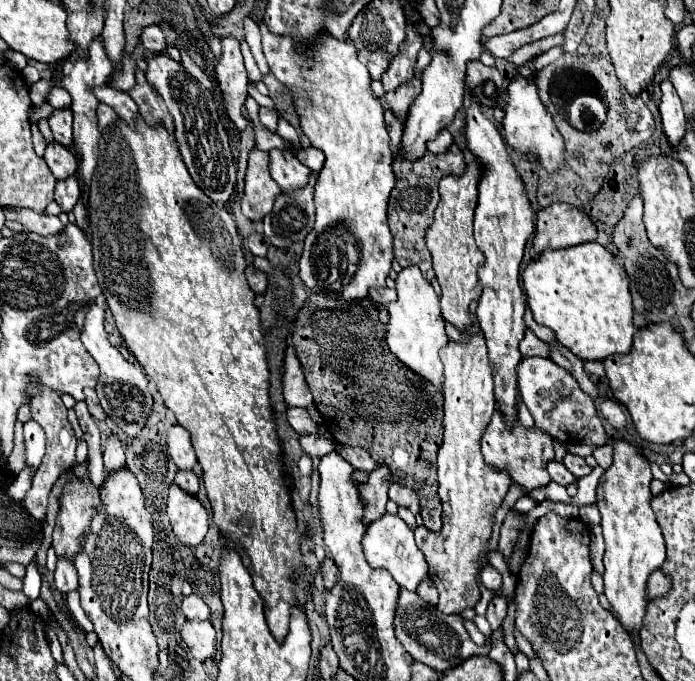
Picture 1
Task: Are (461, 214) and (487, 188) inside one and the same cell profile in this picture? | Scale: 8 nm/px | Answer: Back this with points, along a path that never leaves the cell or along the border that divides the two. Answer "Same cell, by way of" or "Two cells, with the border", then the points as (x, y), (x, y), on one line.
Two cells, with the border (473, 160), (476, 160), (478, 166), (477, 207), (473, 218), (474, 239), (480, 251), (486, 256), (486, 262), (480, 266)

